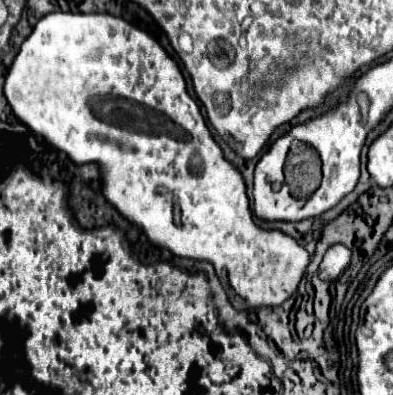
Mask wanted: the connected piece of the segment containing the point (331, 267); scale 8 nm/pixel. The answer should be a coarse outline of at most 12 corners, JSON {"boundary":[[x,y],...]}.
{"boundary":[[345,245],[329,247],[319,279],[337,279],[351,263]]}

